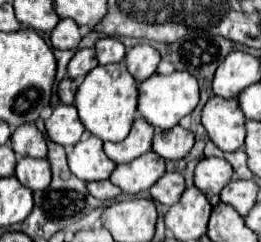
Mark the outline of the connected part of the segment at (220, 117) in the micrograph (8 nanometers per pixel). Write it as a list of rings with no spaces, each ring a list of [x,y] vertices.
[[[211,96],[201,112],[201,124],[205,126],[211,142],[223,152],[235,152],[245,140],[245,116],[235,98]]]

